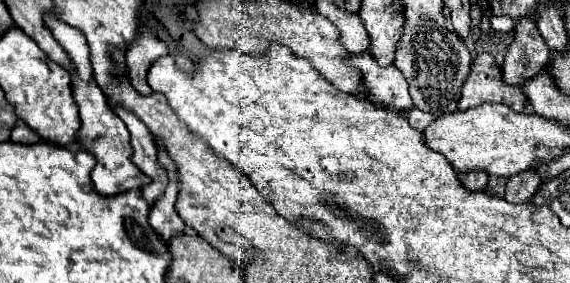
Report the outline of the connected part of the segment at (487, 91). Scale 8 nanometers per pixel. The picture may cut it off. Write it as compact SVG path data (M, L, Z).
M480 53L472 61L470 75L464 81L458 111L478 107L482 103L506 103L514 111L526 111L528 99L520 87L508 85L490 53Z

